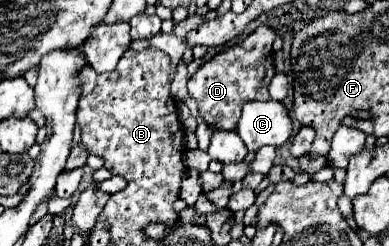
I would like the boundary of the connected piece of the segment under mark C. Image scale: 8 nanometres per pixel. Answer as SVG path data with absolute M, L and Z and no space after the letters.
M247 102L237 124L245 146L257 152L261 146L283 146L293 134L293 122L281 102Z

